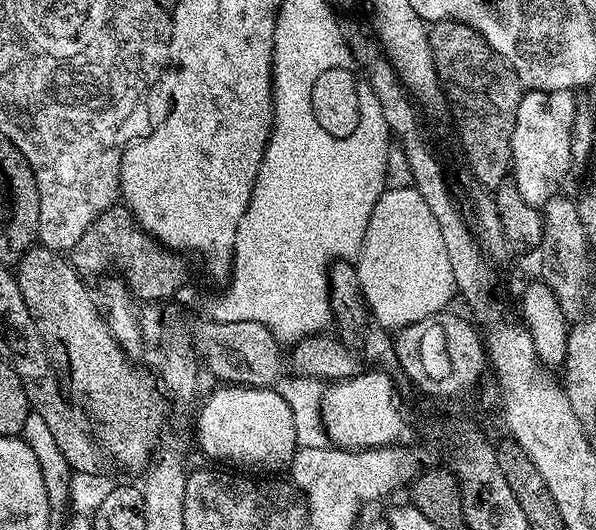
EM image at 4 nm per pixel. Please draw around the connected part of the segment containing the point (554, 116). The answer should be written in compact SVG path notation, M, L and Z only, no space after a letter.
M566 90L525 91L522 102L518 102L518 118L514 118L514 134L512 135L512 163L510 165L510 180L516 185L518 194L530 202L530 206L540 208L560 184L560 179L568 172L568 167L574 164L572 159L572 127L578 111L575 95Z

